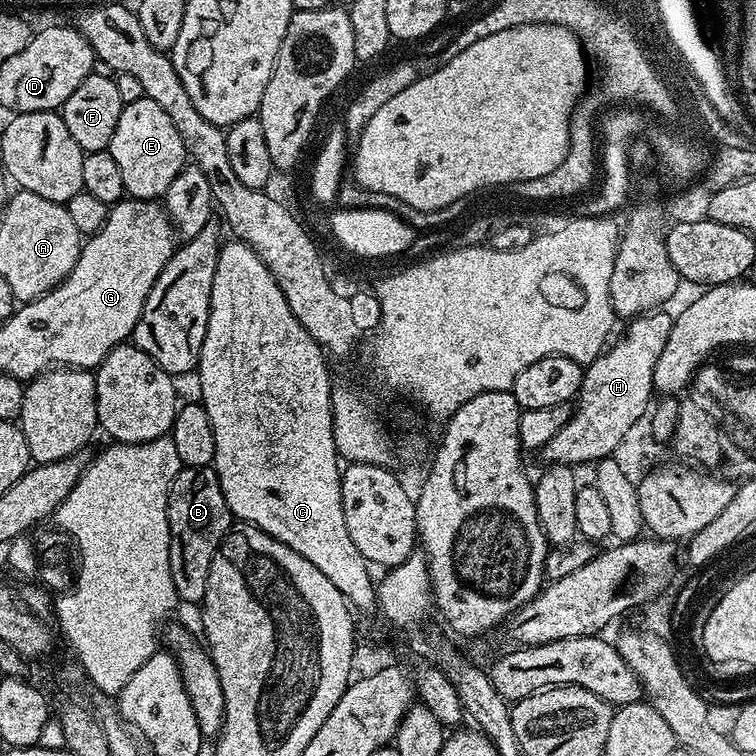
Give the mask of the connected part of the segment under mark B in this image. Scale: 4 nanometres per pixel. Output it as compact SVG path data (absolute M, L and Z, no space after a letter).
M181 467L168 487L168 521L170 522L170 578L174 578L177 601L199 605L206 594L210 562L234 524L226 506L215 467Z

